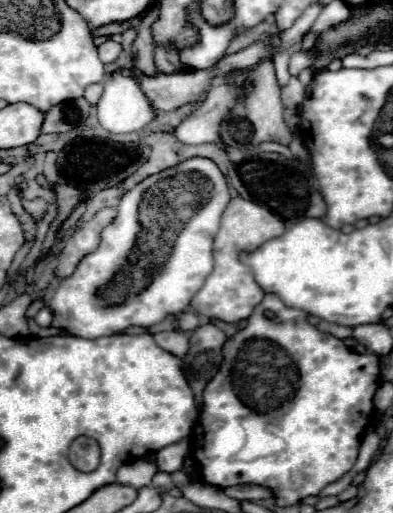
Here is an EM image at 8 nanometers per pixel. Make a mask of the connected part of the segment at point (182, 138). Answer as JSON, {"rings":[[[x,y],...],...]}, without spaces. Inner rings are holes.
{"rings":[[[215,82],[211,90],[207,92],[207,98],[203,104],[187,116],[177,128],[175,136],[183,144],[217,144],[220,138],[217,132],[217,126],[221,120],[227,116],[227,112],[233,108],[235,100],[247,90],[247,86],[233,88],[221,82]]]}

